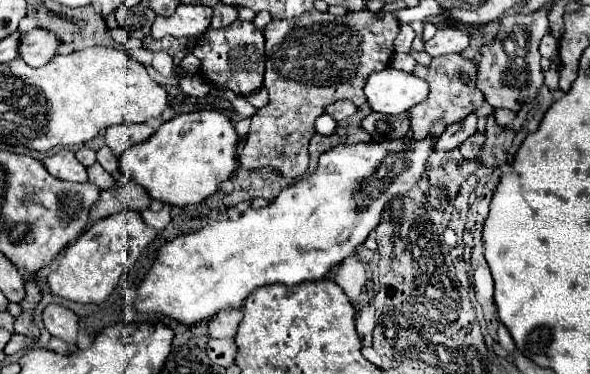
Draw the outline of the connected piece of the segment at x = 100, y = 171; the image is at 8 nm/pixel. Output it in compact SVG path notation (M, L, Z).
M99 163L87 167L87 173L89 173L89 183L97 185L99 189L111 189L111 187L115 185L113 177L111 177Z

